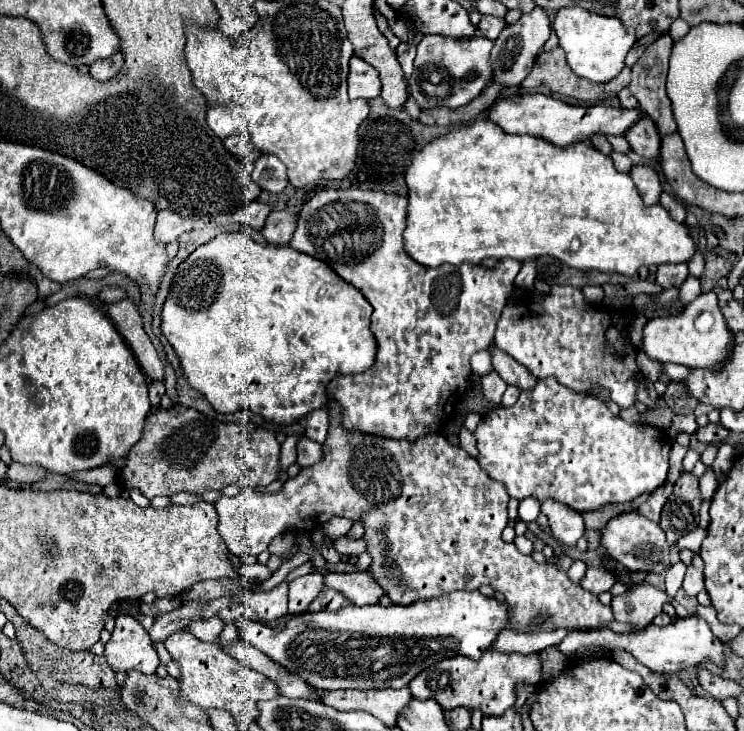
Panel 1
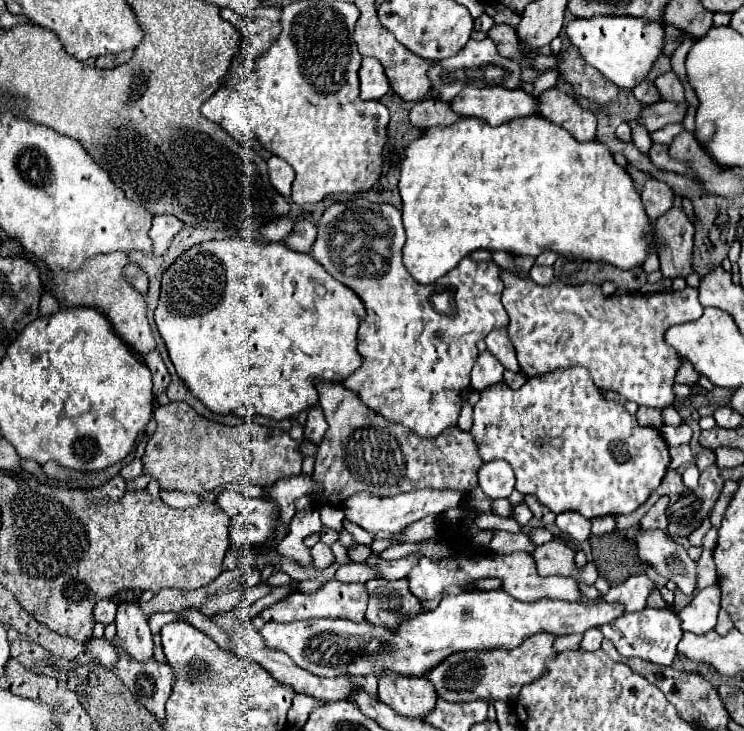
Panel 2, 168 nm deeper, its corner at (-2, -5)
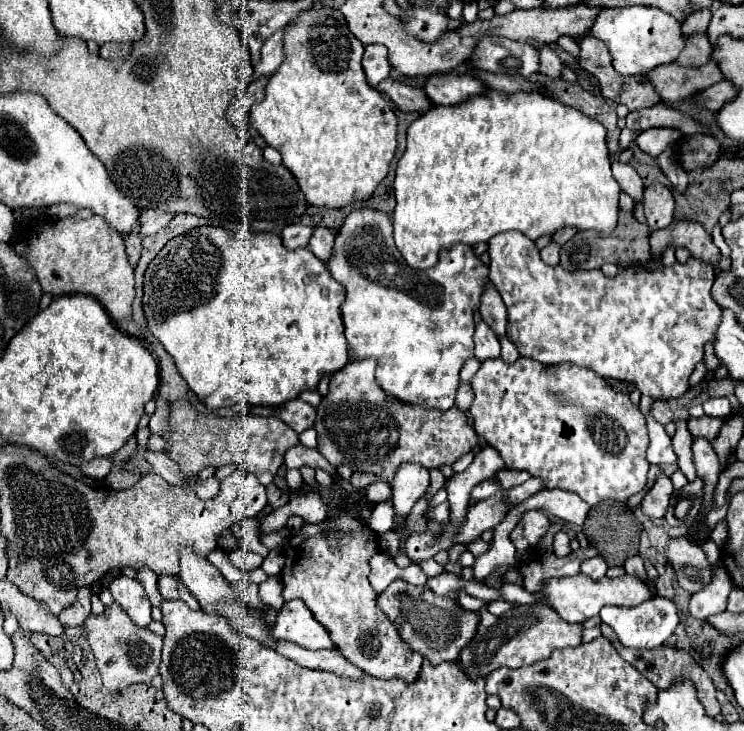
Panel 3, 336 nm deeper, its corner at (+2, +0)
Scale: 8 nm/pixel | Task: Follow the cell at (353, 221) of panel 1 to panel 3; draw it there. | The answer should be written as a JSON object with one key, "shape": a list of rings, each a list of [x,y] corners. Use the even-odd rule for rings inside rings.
{"shape":[[[359,208],[347,214],[335,232],[333,254],[327,262],[331,276],[345,284],[347,298],[341,304],[345,338],[353,360],[377,360],[375,378],[381,390],[409,406],[425,406],[435,410],[449,410],[455,404],[459,388],[459,372],[463,364],[473,358],[475,312],[481,306],[481,296],[489,280],[489,268],[475,256],[473,248],[455,244],[453,250],[441,252],[439,264],[433,270],[413,270],[401,258],[393,242],[391,216],[383,210]]]}

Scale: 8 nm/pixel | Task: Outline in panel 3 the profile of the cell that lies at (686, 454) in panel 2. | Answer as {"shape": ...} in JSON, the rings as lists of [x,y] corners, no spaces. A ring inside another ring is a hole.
{"shape":[[[693,438],[691,452],[693,452],[693,464],[697,470],[697,476],[709,482],[715,482],[719,476],[719,458],[711,448],[711,444],[705,438]]]}

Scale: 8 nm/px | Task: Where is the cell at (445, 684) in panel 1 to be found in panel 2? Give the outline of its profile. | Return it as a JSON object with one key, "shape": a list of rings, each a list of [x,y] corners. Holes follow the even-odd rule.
{"shape":[[[541,631],[511,651],[489,649],[489,651],[453,653],[447,659],[443,659],[427,677],[433,681],[437,695],[441,695],[443,699],[449,699],[449,701],[505,699],[505,703],[513,705],[513,699],[517,699],[517,691],[521,689],[521,685],[531,683],[531,679],[537,679],[537,675],[541,675],[545,671],[545,661],[554,657],[555,639],[557,639],[557,635]]]}

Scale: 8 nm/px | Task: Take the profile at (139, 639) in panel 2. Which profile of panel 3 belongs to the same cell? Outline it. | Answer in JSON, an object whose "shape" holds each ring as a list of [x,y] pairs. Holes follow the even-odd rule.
{"shape":[[[119,576],[109,586],[113,600],[129,614],[129,618],[137,626],[151,624],[151,604],[139,580],[131,580],[127,576]]]}

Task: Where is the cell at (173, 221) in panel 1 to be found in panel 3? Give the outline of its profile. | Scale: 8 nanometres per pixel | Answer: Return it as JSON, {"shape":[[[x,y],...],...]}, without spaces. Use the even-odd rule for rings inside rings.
{"shape":[[[143,210],[139,216],[139,224],[141,224],[141,238],[147,238],[151,234],[157,234],[161,228],[165,228],[171,222],[173,214],[169,212],[161,212],[161,210]]]}

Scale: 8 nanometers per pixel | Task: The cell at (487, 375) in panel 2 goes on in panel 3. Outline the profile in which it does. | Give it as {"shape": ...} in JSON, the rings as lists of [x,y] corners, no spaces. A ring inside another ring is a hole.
{"shape":[[[479,322],[473,334],[475,340],[475,358],[479,362],[485,362],[487,358],[497,358],[501,356],[501,346],[497,336],[493,334],[493,330],[489,330],[489,326],[485,322]]]}

